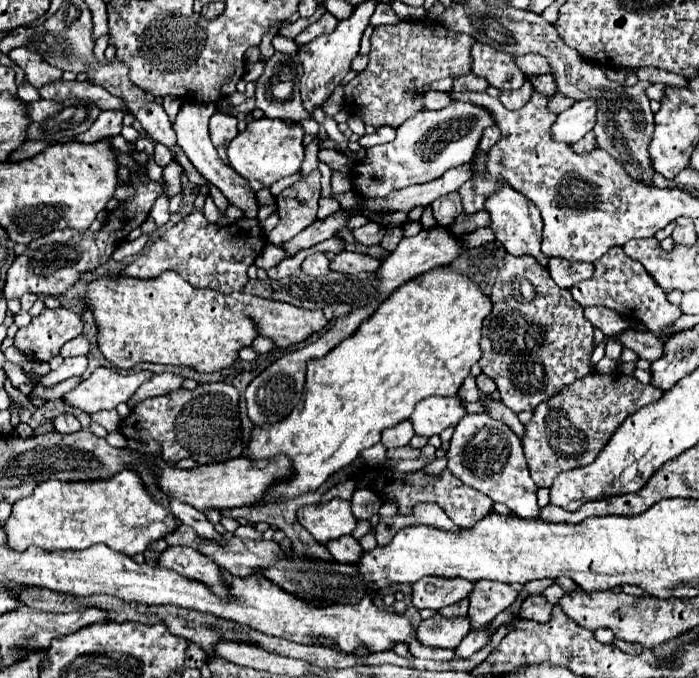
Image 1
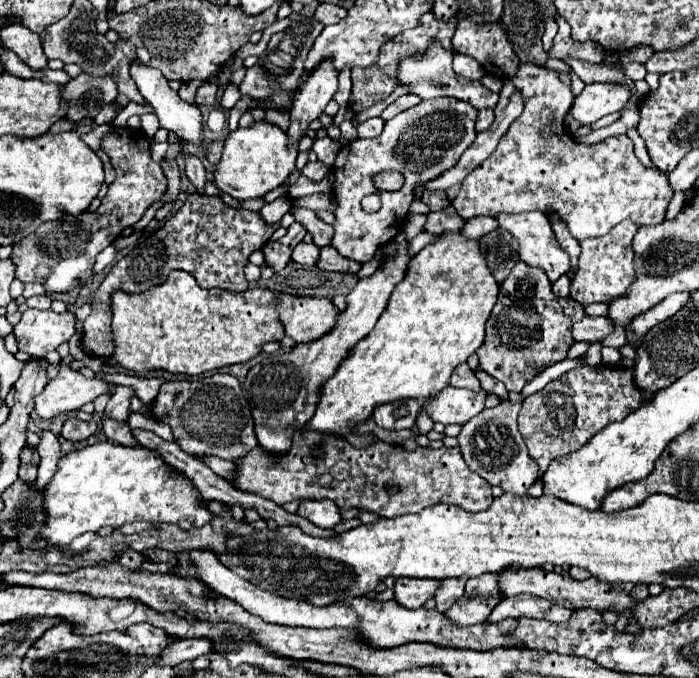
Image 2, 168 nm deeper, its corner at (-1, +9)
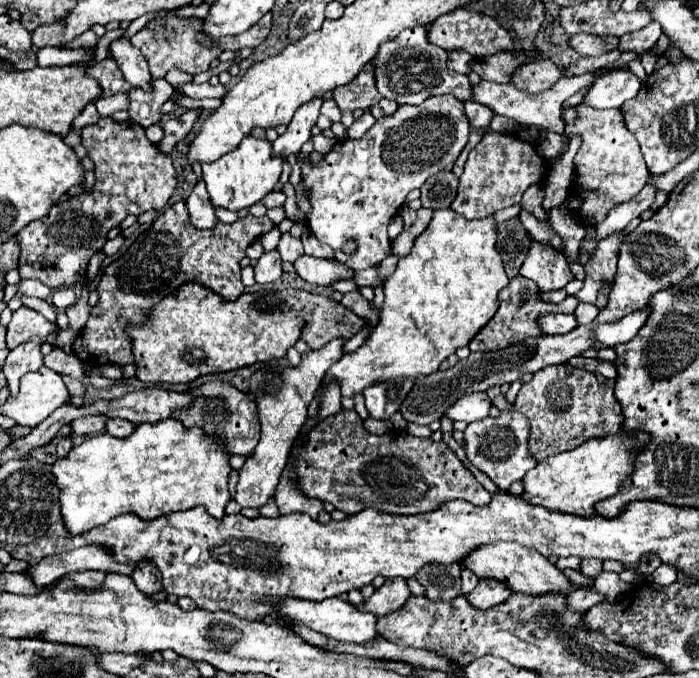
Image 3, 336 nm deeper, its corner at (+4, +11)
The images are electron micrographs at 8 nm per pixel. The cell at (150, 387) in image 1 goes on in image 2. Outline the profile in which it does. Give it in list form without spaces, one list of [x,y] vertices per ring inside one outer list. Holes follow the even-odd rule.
[[[118,387],[116,393],[110,397],[108,405],[106,405],[106,411],[104,415],[108,419],[116,419],[120,423],[126,423],[128,421],[128,415],[130,415],[130,397],[134,395],[132,389],[128,387]]]

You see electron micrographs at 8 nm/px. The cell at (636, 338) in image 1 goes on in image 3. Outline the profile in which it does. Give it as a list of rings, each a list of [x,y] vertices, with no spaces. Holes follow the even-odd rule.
[[[549,315],[541,317],[541,329],[545,329],[547,335],[563,335],[569,333],[577,327],[577,317],[575,315]]]

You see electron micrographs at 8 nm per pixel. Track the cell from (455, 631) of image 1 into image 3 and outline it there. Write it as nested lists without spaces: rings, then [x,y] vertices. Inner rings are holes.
[[[479,579],[479,585],[467,595],[467,601],[473,609],[479,611],[487,611],[503,601],[507,601],[509,597],[509,589],[505,585],[501,585],[499,581],[493,579]]]

